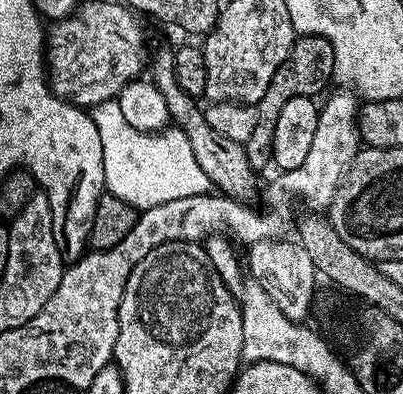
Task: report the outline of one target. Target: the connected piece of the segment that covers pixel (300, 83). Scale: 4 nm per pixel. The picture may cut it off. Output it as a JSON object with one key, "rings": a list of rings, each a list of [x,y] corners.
{"rings":[[[304,34],[295,37],[294,46],[288,52],[284,64],[276,68],[276,76],[272,76],[272,84],[268,84],[268,92],[256,103],[258,119],[252,136],[248,136],[245,142],[248,164],[255,172],[273,163],[272,156],[272,132],[276,132],[276,116],[280,116],[280,108],[292,100],[292,96],[318,96],[318,93],[334,77],[334,57],[332,56],[332,44],[323,38],[321,34]]]}

